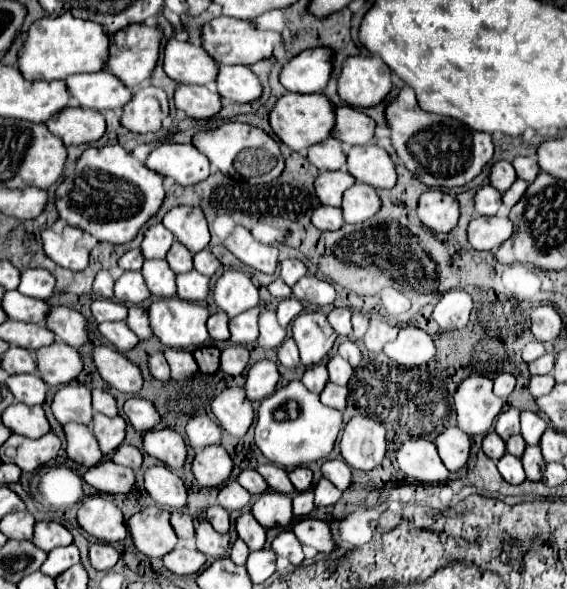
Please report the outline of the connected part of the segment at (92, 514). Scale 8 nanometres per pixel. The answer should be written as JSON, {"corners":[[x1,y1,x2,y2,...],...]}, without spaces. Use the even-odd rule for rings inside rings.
{"corners":[[89,497,77,511,77,521,91,537,105,543,117,543,127,537,123,513,105,497]]}

